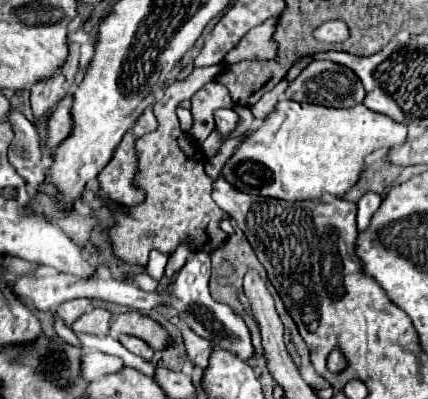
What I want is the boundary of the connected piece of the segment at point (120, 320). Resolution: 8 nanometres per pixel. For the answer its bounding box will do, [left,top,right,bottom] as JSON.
[111,312,173,350]

